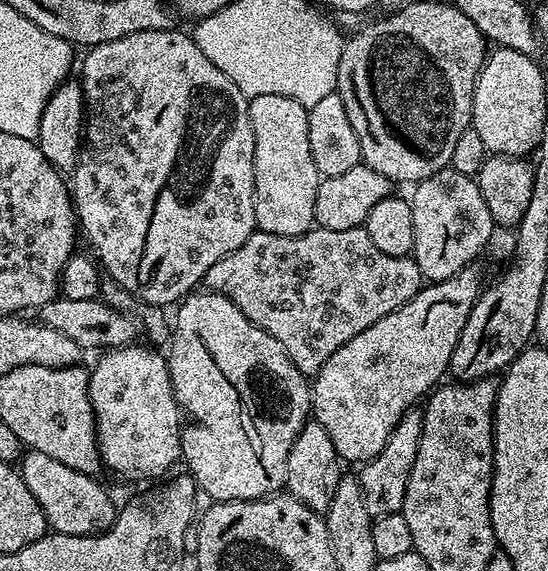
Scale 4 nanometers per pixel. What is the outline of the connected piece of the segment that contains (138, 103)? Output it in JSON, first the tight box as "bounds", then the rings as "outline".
{"bounds":[71,29,257,304],"outline":[[[180,29],[131,33],[127,37],[119,37],[119,41],[107,41],[98,47],[90,47],[84,55],[79,76],[85,94],[83,146],[81,154],[77,156],[77,165],[71,172],[71,198],[80,230],[84,238],[85,235],[89,238],[94,251],[92,254],[108,278],[114,279],[119,286],[145,303],[176,304],[204,280],[207,269],[211,269],[215,261],[223,261],[223,257],[235,253],[235,249],[239,249],[239,245],[243,245],[243,241],[247,241],[247,237],[251,237],[257,230],[255,133],[251,129],[249,99],[237,88],[235,81],[223,73],[223,69],[215,69],[215,65],[207,61],[203,49],[193,40],[192,34],[185,32],[184,35]]]}

